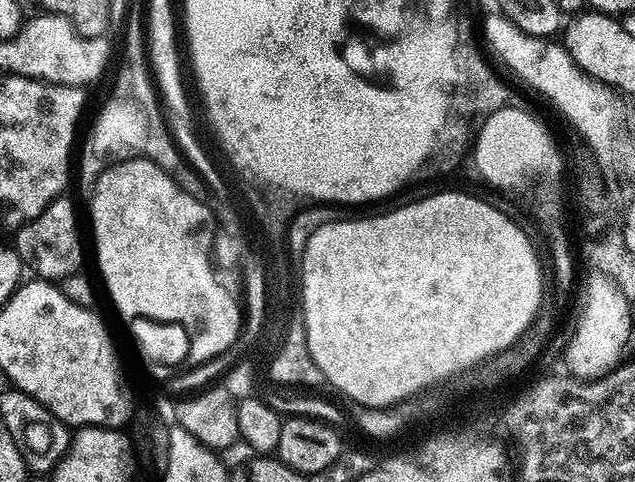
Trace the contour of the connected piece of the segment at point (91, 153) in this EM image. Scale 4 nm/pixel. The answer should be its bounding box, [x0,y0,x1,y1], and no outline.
[78,16,209,199]

